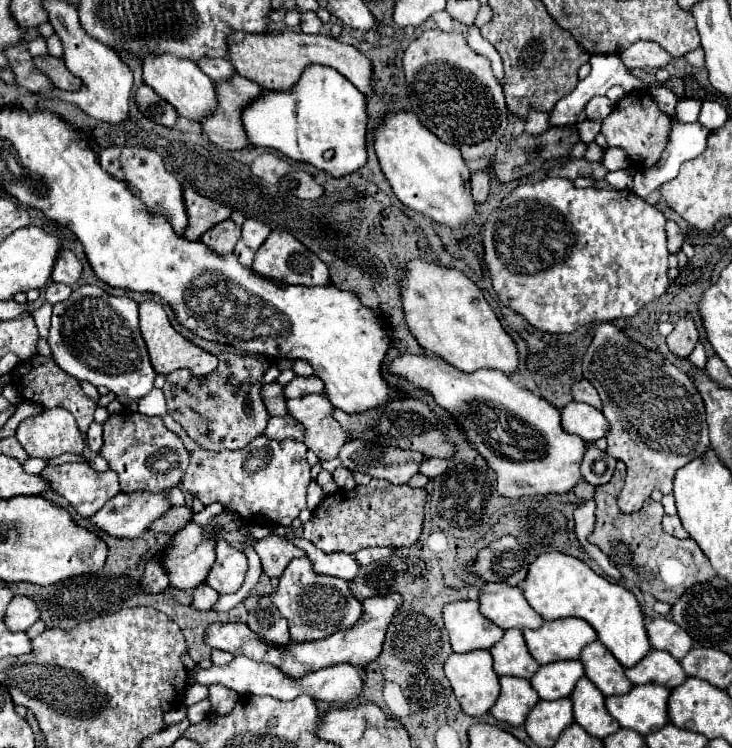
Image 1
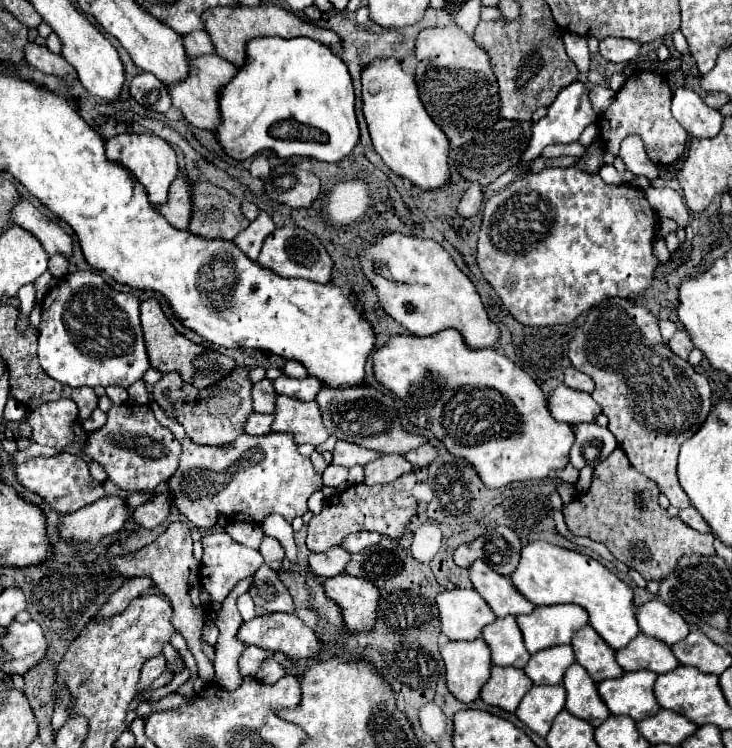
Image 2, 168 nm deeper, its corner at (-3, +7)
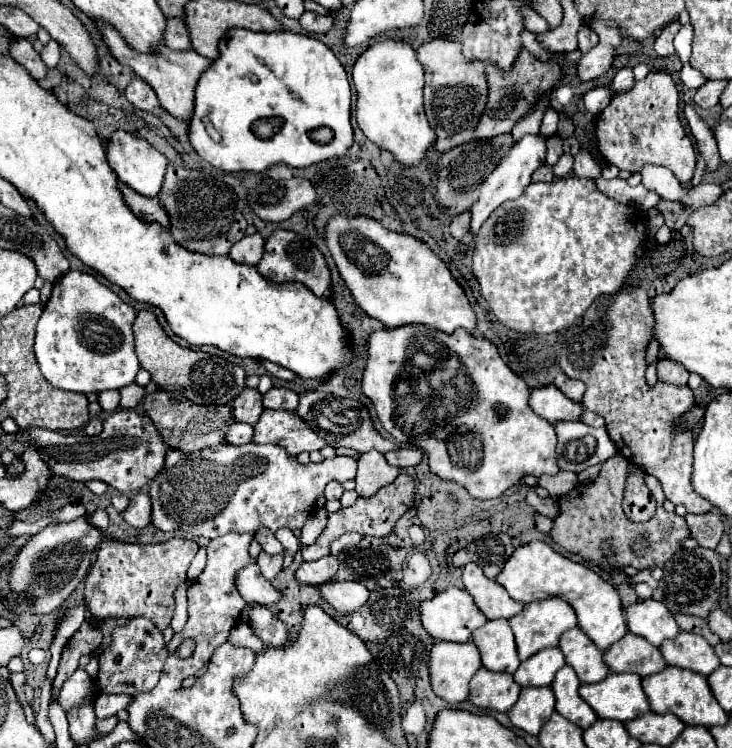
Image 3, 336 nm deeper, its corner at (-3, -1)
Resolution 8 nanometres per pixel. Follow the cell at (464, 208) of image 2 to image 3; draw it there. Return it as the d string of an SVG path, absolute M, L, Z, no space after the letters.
M470 211L456 215L456 217L452 219L452 223L450 223L450 233L452 233L452 237L456 237L456 239L462 239L462 237L468 233L468 229L470 229Z

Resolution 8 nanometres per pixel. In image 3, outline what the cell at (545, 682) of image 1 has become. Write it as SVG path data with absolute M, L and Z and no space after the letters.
M542 649L536 657L522 661L514 673L514 681L522 687L548 687L552 685L560 667L564 667L564 655L560 649Z

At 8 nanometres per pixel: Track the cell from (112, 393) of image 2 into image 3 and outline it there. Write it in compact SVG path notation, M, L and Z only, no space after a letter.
M118 391L98 393L98 403L104 411L116 411L120 407L120 393Z

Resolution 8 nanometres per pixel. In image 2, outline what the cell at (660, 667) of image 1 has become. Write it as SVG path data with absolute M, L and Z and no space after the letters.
M644 633L634 637L624 649L616 651L616 661L624 671L648 669L654 673L668 673L680 665L668 645Z

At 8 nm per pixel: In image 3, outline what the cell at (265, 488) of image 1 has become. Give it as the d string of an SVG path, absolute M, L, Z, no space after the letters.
M224 443L224 445L218 445L218 447L212 447L212 449L202 449L200 453L182 453L178 449L168 449L166 453L166 463L164 463L164 469L160 471L160 477L152 479L150 483L150 497L152 497L152 525L162 529L162 531L174 531L174 529L180 529L196 539L216 539L216 537L222 537L224 533L254 533L262 527L270 529L270 531L276 531L280 527L288 527L288 529L300 529L306 519L314 513L316 509L316 499L320 495L324 495L324 487L328 483L328 479L336 479L336 481L348 481L348 479L354 479L356 477L356 459L350 457L350 455L342 455L342 457L334 457L334 459L326 459L322 461L324 465L332 465L332 477L324 477L324 473L320 473L320 469L316 465L320 463L308 463L308 465L302 465L296 457L288 455L284 447L280 445L256 445L256 443L248 443L248 445L242 445L242 447L236 447L236 445L230 445L230 443Z

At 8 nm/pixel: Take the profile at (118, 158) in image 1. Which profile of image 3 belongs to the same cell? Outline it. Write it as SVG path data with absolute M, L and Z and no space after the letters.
M116 131L106 145L106 159L110 163L110 167L114 169L114 173L118 175L118 179L122 183L126 183L132 191L136 191L138 195L144 197L156 197L162 189L162 181L166 175L166 167L168 167L168 159L156 151L146 139L138 139L126 131Z

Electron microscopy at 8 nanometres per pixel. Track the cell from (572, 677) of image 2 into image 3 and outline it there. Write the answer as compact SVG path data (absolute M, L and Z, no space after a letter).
M564 665L556 673L554 683L552 683L552 691L556 695L556 711L562 717L566 717L568 721L572 721L574 725L578 725L580 729L588 729L588 727L594 725L598 715L580 697L578 689L580 689L578 675L570 669L570 665Z

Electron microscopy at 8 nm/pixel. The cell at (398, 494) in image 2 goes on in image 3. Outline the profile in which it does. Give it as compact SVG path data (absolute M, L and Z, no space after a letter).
M400 473L400 477L380 489L380 493L368 497L368 499L362 499L358 497L356 503L352 507L342 507L340 511L336 513L328 513L328 527L320 533L320 537L308 545L308 547L302 547L302 559L304 561L316 561L324 555L330 553L330 545L334 539L338 539L340 535L344 533L360 533L360 535L372 535L372 537L388 537L396 525L396 521L414 505L414 479L406 473Z

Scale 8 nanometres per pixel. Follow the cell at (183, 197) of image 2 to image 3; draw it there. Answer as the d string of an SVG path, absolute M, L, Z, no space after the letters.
M120 183L120 189L122 189L122 195L124 195L128 207L134 211L136 217L140 217L140 219L144 219L144 221L156 221L156 223L160 223L162 227L170 229L170 217L168 217L166 209L160 205L158 197L154 197L154 199L140 197L138 193L132 193L132 191L128 189L128 185L124 185L124 183Z

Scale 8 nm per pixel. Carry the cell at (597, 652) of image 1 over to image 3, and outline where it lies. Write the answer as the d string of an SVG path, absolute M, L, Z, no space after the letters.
M578 627L564 633L560 641L560 651L566 657L566 663L576 671L582 683L600 683L608 673L602 651L586 637Z

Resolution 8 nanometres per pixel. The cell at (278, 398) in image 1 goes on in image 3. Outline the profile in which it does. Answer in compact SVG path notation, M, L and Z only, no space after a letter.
M244 389L234 401L234 419L248 423L248 425L256 425L256 421L260 419L264 405L262 405L262 393L258 389Z

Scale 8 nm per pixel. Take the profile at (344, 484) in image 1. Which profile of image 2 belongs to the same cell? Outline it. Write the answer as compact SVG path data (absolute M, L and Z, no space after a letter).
M328 465L324 469L322 477L324 477L324 485L328 485L328 487L340 487L348 479L348 469L346 467L338 467L338 465Z

